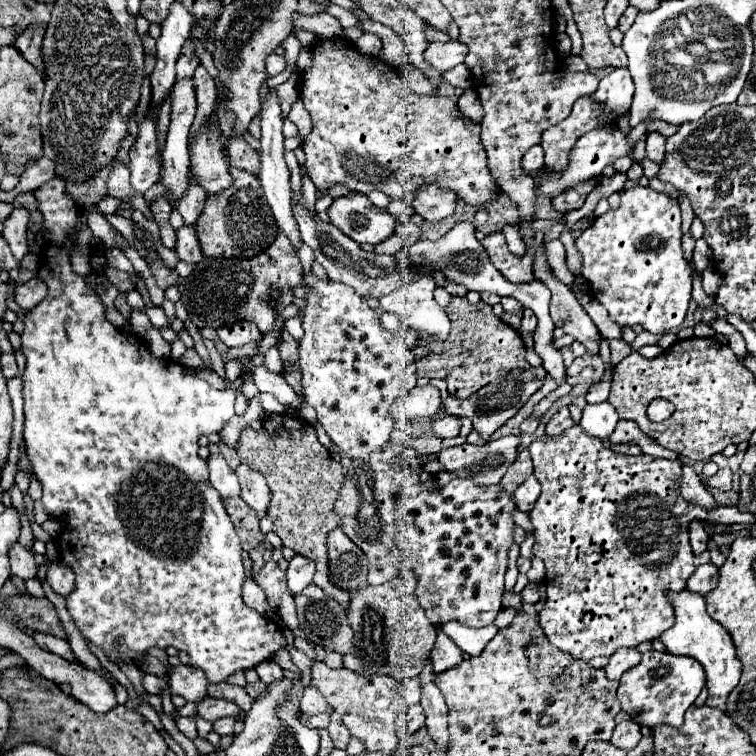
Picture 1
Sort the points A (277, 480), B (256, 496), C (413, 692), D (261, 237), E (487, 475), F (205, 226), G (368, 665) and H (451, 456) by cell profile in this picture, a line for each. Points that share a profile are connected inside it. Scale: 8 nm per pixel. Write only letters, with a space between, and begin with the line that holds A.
A
B
C
D F
E H
G

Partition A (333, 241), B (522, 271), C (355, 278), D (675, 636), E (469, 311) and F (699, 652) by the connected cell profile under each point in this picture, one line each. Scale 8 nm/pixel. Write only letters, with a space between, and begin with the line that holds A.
A C
B
D F
E

